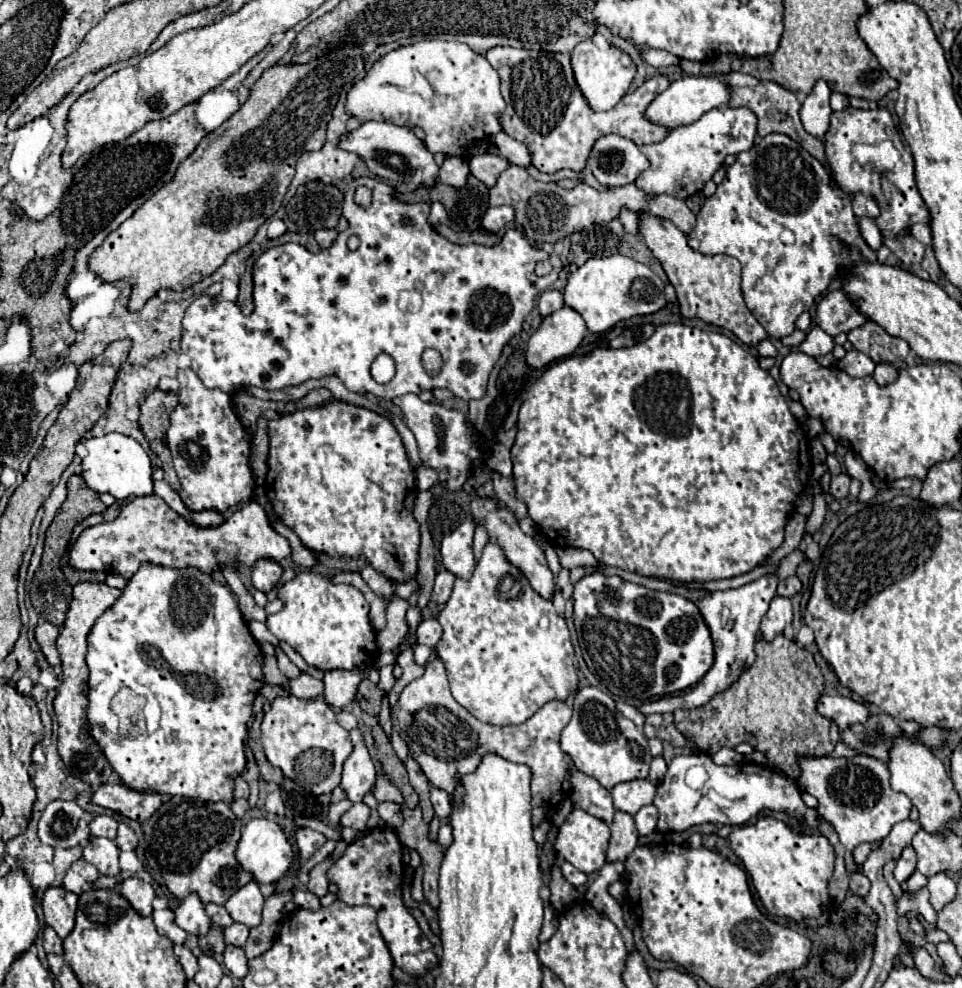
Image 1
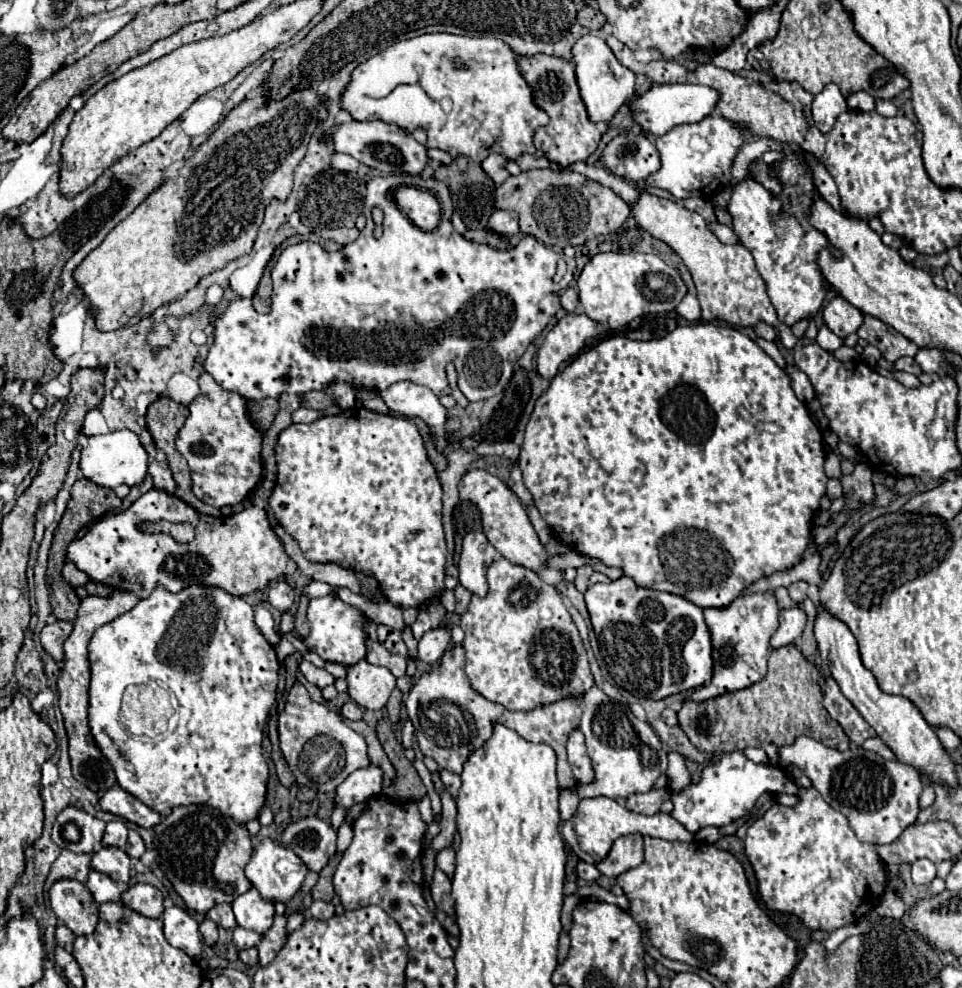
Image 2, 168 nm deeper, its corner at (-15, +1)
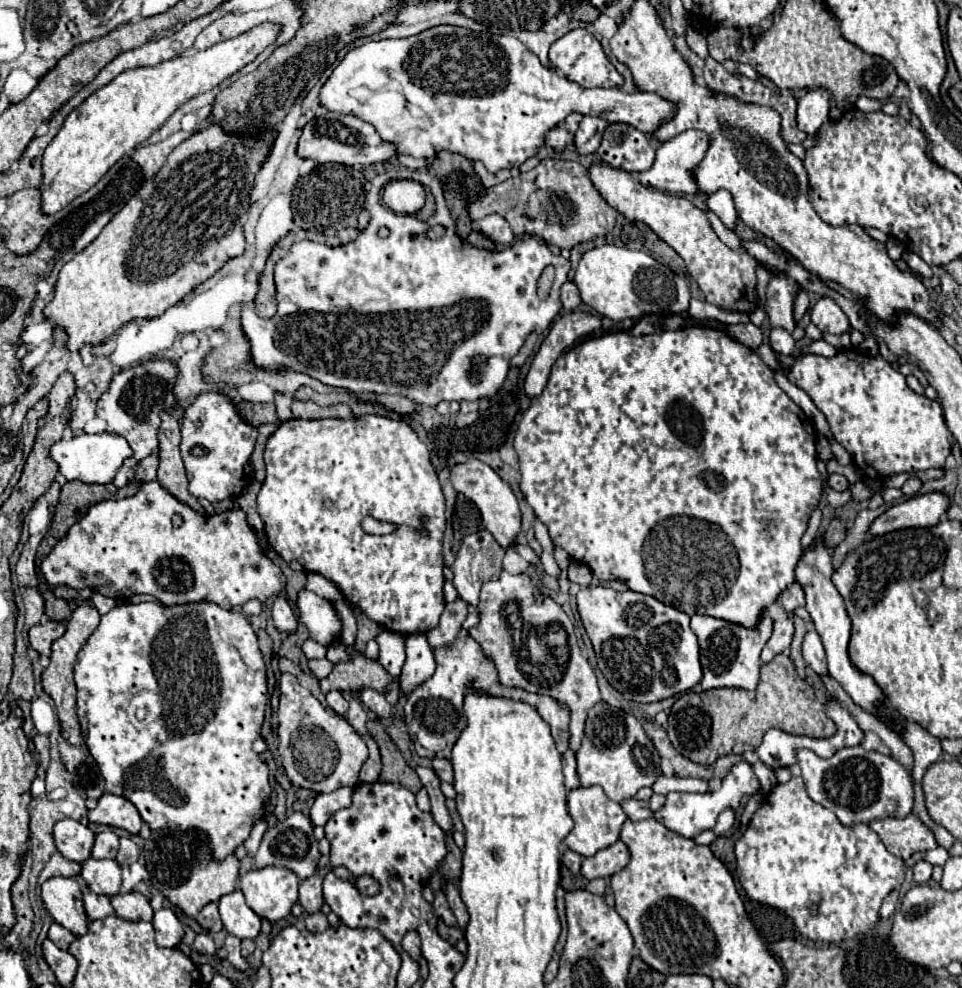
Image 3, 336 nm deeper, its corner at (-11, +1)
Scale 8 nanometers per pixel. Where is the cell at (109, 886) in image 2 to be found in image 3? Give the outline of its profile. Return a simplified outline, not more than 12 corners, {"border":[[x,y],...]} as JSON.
{"border":[[83,890],[85,914],[89,922],[113,914],[107,896],[95,896]]}

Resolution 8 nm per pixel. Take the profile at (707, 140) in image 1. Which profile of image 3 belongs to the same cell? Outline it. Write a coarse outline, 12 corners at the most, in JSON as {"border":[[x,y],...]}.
{"border":[[687,130],[659,144],[639,182],[671,194],[697,194],[693,168],[709,136]]}

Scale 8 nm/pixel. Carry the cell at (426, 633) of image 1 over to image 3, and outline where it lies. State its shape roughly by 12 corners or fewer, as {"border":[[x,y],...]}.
{"border":[[423,634],[405,640],[407,660],[399,696],[411,694],[435,672],[433,648]]}

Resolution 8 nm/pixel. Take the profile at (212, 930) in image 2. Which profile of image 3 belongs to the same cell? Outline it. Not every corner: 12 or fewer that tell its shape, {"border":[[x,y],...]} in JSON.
{"border":[[197,934],[195,950],[213,956],[217,952],[209,934]]}

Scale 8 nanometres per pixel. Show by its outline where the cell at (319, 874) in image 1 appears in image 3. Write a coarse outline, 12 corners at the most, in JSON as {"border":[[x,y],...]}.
{"border":[[321,856],[315,874],[299,884],[299,904],[305,914],[323,906],[321,882],[331,870]]}

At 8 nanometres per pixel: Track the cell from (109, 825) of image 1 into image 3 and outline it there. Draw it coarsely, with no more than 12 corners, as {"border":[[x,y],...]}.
{"border":[[113,830],[97,834],[93,858],[115,858],[119,836]]}

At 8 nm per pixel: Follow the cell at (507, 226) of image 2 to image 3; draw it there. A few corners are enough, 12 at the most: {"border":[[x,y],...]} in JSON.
{"border":[[489,214],[477,222],[479,232],[495,244],[515,242],[507,220]]}

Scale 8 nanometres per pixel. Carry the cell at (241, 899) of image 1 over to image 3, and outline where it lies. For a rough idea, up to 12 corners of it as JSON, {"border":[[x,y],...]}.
{"border":[[241,890],[219,900],[223,928],[237,938],[255,938],[261,918]]}

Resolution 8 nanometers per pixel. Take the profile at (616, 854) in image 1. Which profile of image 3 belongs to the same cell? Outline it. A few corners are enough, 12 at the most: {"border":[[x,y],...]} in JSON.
{"border":[[615,844],[583,858],[587,880],[609,878],[629,862],[627,846]]}

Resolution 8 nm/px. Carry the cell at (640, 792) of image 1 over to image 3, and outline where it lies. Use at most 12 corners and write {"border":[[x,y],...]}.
{"border":[[633,798],[621,802],[631,820],[653,816],[649,804]]}

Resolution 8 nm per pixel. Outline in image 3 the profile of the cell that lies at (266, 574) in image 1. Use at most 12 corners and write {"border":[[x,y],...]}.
{"border":[[279,596],[271,618],[279,632],[295,634],[297,616],[289,602]]}

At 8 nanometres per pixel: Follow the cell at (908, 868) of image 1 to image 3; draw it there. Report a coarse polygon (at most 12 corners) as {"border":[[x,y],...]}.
{"border":[[927,860],[913,864],[913,880],[925,884],[931,880],[933,866]]}

